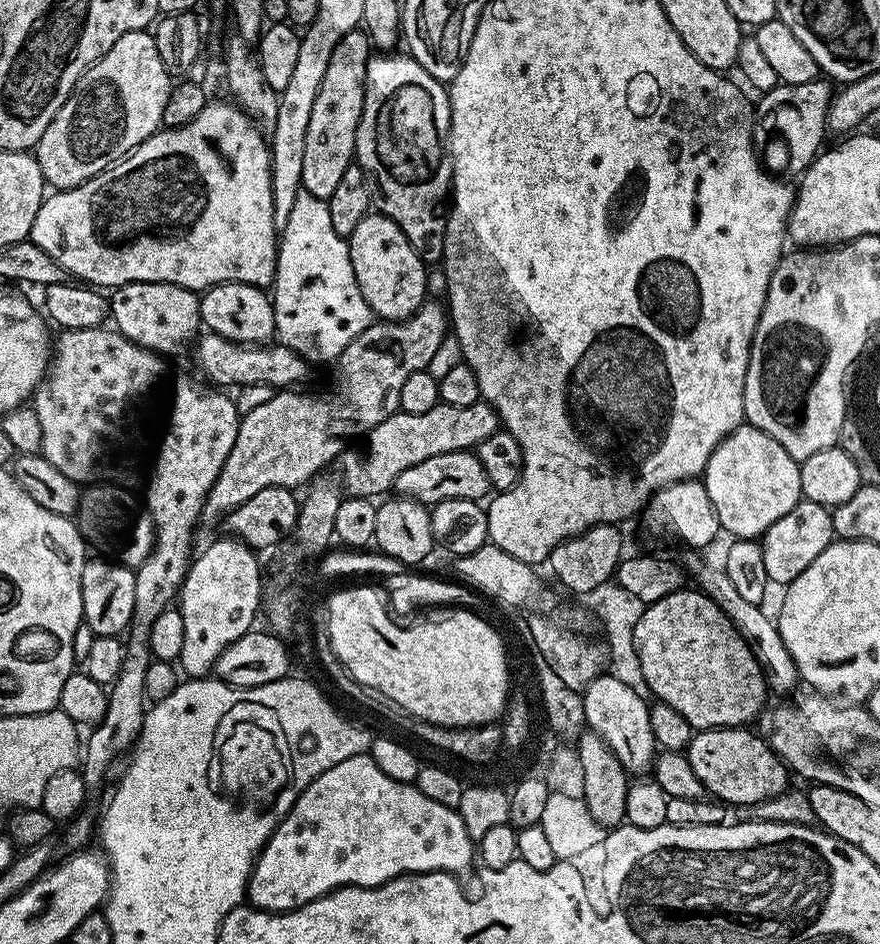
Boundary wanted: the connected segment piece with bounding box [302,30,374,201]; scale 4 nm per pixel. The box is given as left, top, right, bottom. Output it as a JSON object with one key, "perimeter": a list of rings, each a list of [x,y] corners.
{"perimeter":[[[357,30],[346,34],[334,54],[330,54],[330,66],[322,86],[318,86],[318,98],[314,98],[314,110],[310,110],[310,126],[306,129],[306,150],[302,157],[302,188],[314,194],[314,198],[328,200],[338,187],[342,174],[354,163],[358,122],[362,118],[364,105],[364,83],[368,62],[374,55],[374,48],[368,33]]]}

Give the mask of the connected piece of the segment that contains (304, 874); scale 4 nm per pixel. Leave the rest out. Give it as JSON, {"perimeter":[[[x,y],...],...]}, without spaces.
{"perimeter":[[[371,754],[346,758],[346,762],[338,762],[338,766],[330,766],[326,774],[314,778],[310,786],[301,792],[299,798],[294,802],[294,806],[282,818],[282,822],[272,832],[272,836],[264,843],[264,849],[256,857],[255,864],[252,865],[252,876],[248,879],[248,890],[246,900],[253,908],[260,909],[261,912],[292,912],[296,908],[306,906],[318,898],[325,896],[327,892],[333,892],[336,888],[349,888],[358,886],[359,888],[377,888],[379,884],[390,882],[399,876],[406,876],[413,872],[451,872],[461,874],[468,867],[474,864],[474,841],[471,834],[466,830],[462,822],[459,811],[450,806],[442,806],[442,802],[433,802],[431,798],[426,798],[422,790],[416,788],[415,783],[403,784],[390,774],[382,774],[374,762]]]}

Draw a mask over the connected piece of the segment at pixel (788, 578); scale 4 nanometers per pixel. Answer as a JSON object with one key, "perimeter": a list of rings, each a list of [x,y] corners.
{"perimeter":[[[801,500],[794,510],[774,522],[761,537],[763,561],[771,585],[786,586],[810,566],[814,560],[835,539],[832,514],[829,509]]]}

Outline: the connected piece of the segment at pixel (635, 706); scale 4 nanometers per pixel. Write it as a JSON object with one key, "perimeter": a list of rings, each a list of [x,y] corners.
{"perimeter":[[[602,674],[582,689],[584,722],[599,734],[610,750],[622,762],[624,771],[640,778],[651,769],[657,755],[656,739],[650,730],[649,701],[644,701],[630,685],[616,676]]]}

